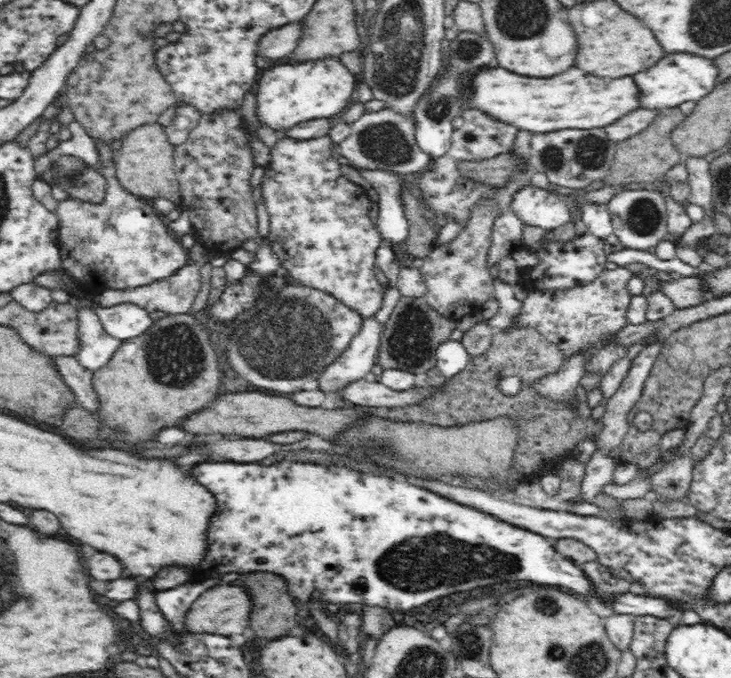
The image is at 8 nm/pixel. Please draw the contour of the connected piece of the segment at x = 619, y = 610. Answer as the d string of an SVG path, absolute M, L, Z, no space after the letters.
M623 593L618 595L609 606L617 614L630 614L634 618L638 616L655 616L665 619L670 610L675 610L669 602L662 598L651 597L650 595L634 595Z

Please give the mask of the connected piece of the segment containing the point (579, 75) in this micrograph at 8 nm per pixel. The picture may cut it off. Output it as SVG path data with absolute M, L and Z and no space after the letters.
M490 68L490 72L482 72L482 76L477 76L478 88L474 88L474 94L469 96L468 108L480 109L488 116L533 133L567 128L603 128L616 122L624 114L640 108L640 94L630 76L608 82L592 74L584 74L580 68L570 68L570 72L554 78L528 78L508 72L504 68Z

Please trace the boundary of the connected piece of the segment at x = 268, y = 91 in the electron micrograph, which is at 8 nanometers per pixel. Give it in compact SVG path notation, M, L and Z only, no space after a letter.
M318 58L314 62L304 62L302 64L284 63L276 65L272 69L264 72L258 80L256 87L256 115L264 126L272 128L277 132L280 130L290 130L296 124L304 123L316 118L330 118L344 110L350 102L352 90L354 90L354 76L342 66L342 64L330 64L332 58Z

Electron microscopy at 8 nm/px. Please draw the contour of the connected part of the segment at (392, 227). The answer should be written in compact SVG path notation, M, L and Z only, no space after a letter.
M360 171L364 180L378 192L378 217L376 224L380 236L398 246L403 247L403 242L408 236L409 224L402 206L400 188L405 177L398 173L390 172L365 172Z

